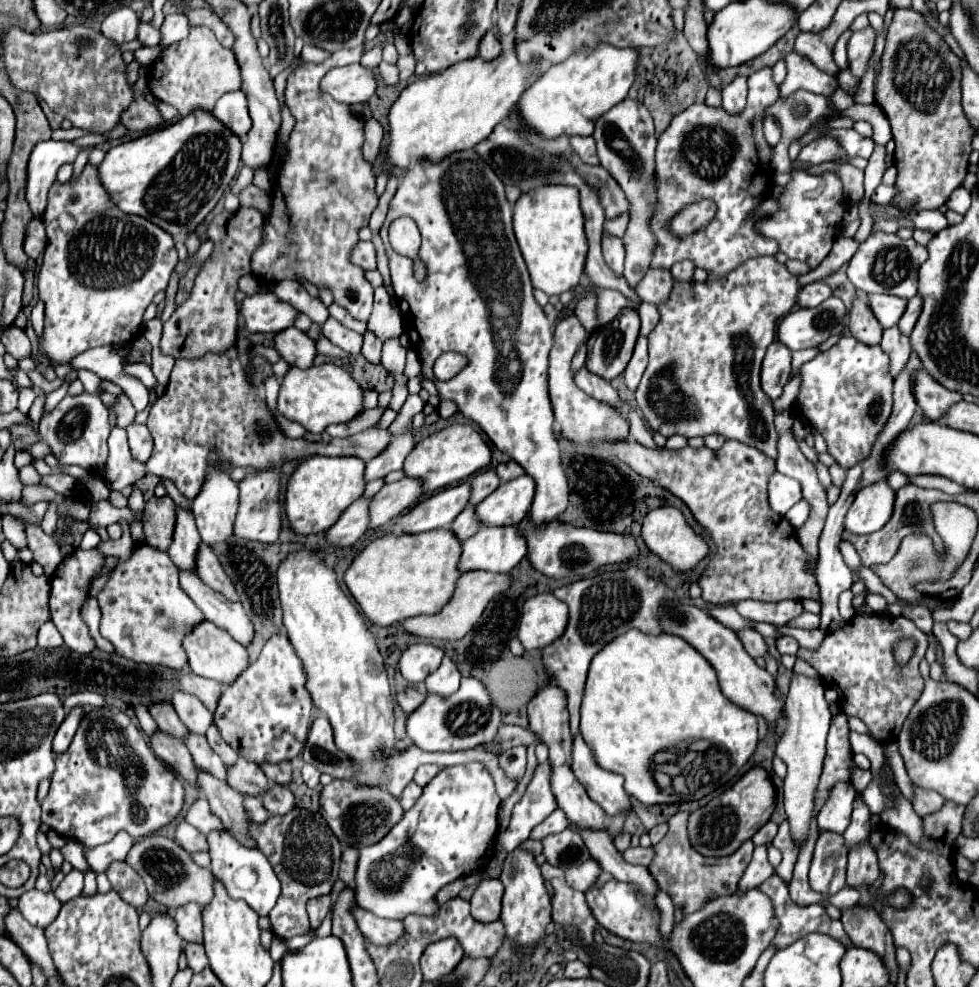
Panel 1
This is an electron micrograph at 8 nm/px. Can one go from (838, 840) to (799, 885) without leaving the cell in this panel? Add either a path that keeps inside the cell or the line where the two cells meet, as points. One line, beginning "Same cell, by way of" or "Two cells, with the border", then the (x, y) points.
Two cells, with the border (819, 831), (809, 868), (809, 882), (814, 891), (826, 897)

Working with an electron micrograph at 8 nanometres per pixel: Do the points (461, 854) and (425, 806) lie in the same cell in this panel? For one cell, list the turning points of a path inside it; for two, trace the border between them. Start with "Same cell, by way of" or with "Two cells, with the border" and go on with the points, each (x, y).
Same cell, by way of (437, 826)

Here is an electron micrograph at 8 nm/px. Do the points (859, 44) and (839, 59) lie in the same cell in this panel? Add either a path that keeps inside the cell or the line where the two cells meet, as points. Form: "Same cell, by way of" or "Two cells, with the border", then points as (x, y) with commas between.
Two cells, with the border (848, 68), (849, 61), (847, 54), (847, 44), (853, 32)

